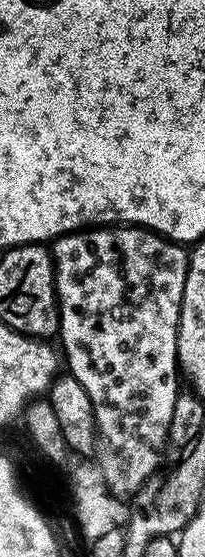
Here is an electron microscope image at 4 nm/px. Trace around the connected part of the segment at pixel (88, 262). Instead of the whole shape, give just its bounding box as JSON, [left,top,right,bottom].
[52,226,189,497]

